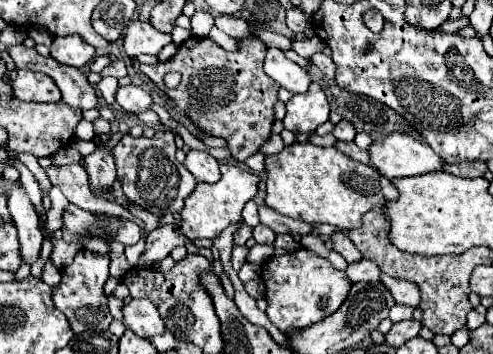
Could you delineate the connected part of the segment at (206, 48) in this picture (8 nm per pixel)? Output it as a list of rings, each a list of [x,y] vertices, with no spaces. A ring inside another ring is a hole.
[[[211,38],[185,40],[177,54],[153,66],[141,64],[141,72],[153,80],[189,118],[191,122],[209,136],[225,138],[225,148],[237,162],[245,162],[249,156],[257,154],[261,144],[269,140],[273,126],[273,104],[277,102],[279,84],[263,72],[265,44],[257,38],[243,38],[237,52],[227,52]],[[171,70],[181,72],[183,80],[179,88],[167,90],[163,86],[163,76]]]

